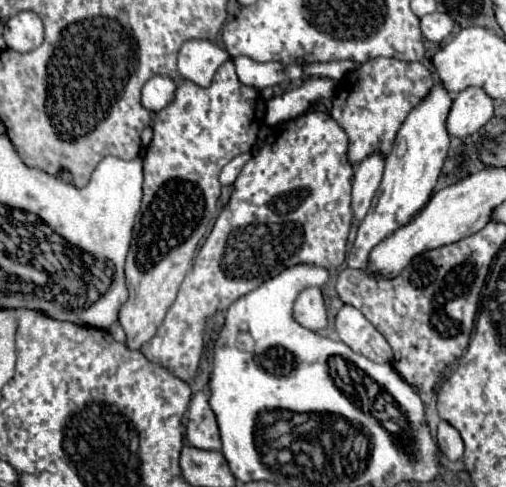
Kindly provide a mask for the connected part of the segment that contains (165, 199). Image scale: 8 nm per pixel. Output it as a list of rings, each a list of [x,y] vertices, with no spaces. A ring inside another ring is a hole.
[[[225,62],[209,88],[181,80],[175,100],[153,118],[153,140],[143,158],[143,204],[125,262],[129,300],[119,310],[127,346],[137,350],[155,336],[177,290],[189,272],[195,250],[217,214],[221,196],[219,172],[237,154],[249,152],[265,118],[265,100],[255,88],[243,86],[233,62]]]

